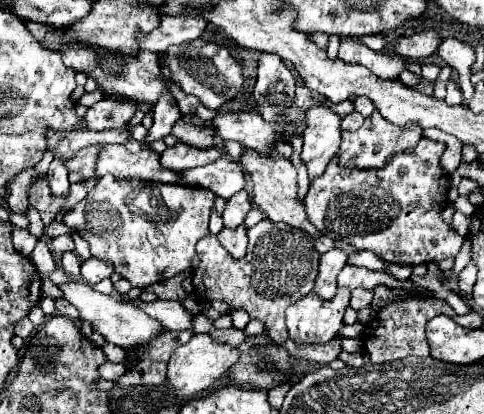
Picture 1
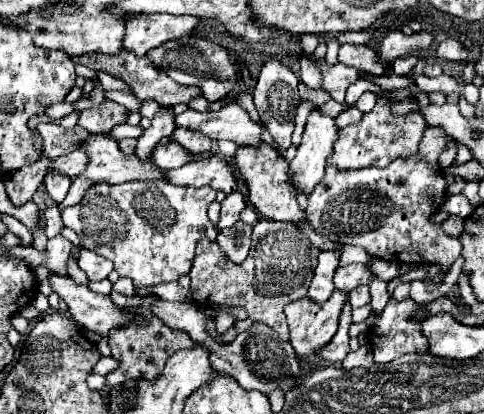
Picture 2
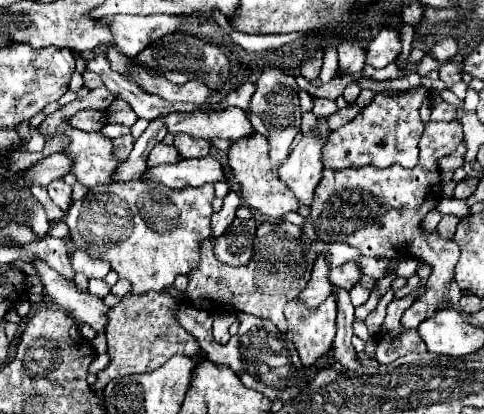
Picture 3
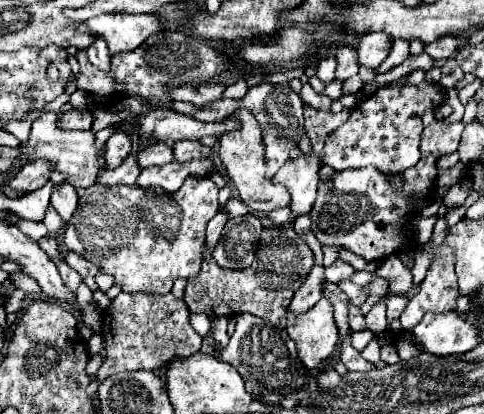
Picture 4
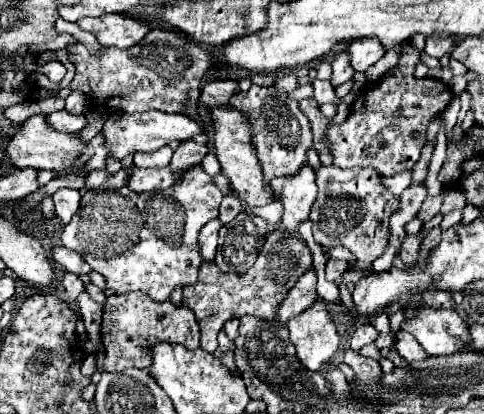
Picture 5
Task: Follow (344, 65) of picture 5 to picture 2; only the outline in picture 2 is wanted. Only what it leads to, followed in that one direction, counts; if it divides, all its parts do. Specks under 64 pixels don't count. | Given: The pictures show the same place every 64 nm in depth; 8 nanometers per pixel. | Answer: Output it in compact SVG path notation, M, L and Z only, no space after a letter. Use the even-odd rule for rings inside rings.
M342 44L340 52L338 52L338 60L352 68L364 68L366 72L370 72L374 76L384 76L386 70L392 68L392 64L384 62L372 46Z

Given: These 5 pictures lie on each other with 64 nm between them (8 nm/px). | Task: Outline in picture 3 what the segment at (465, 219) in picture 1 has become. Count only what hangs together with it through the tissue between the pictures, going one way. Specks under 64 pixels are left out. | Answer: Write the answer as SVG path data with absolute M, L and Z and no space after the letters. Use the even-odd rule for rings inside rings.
M444 216L444 218L440 220L440 224L438 224L436 230L440 230L440 236L444 236L444 238L452 238L454 232L456 232L458 222L460 222L460 218L456 218L456 216Z

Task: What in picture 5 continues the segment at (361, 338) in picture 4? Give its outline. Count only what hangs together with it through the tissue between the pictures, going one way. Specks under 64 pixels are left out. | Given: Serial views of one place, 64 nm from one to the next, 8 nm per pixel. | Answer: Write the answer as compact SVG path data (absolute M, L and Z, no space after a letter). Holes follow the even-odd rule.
M362 322L362 324L358 324L358 326L356 326L356 330L354 330L354 334L352 334L350 348L352 348L352 350L360 350L362 346L366 346L366 344L374 342L376 338L378 338L376 328L374 328L374 326L370 326L368 322Z

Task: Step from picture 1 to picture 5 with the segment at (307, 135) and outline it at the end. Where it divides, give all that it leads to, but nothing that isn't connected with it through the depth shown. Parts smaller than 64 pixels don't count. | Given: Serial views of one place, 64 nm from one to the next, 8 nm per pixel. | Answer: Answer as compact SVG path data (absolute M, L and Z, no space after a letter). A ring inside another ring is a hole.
M302 164L296 174L274 178L270 184L276 192L282 194L284 218L282 224L286 230L296 230L302 220L308 220L310 208L316 200L316 172L310 164Z

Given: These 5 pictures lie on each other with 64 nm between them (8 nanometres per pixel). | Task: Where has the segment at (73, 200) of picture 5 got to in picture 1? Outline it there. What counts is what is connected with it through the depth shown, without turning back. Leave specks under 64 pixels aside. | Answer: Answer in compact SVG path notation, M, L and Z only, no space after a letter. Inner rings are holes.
M60 158L52 160L50 170L48 170L48 178L50 178L50 190L56 196L64 196L68 192L68 188L70 188L68 170L66 170L66 166L64 166L64 162Z

